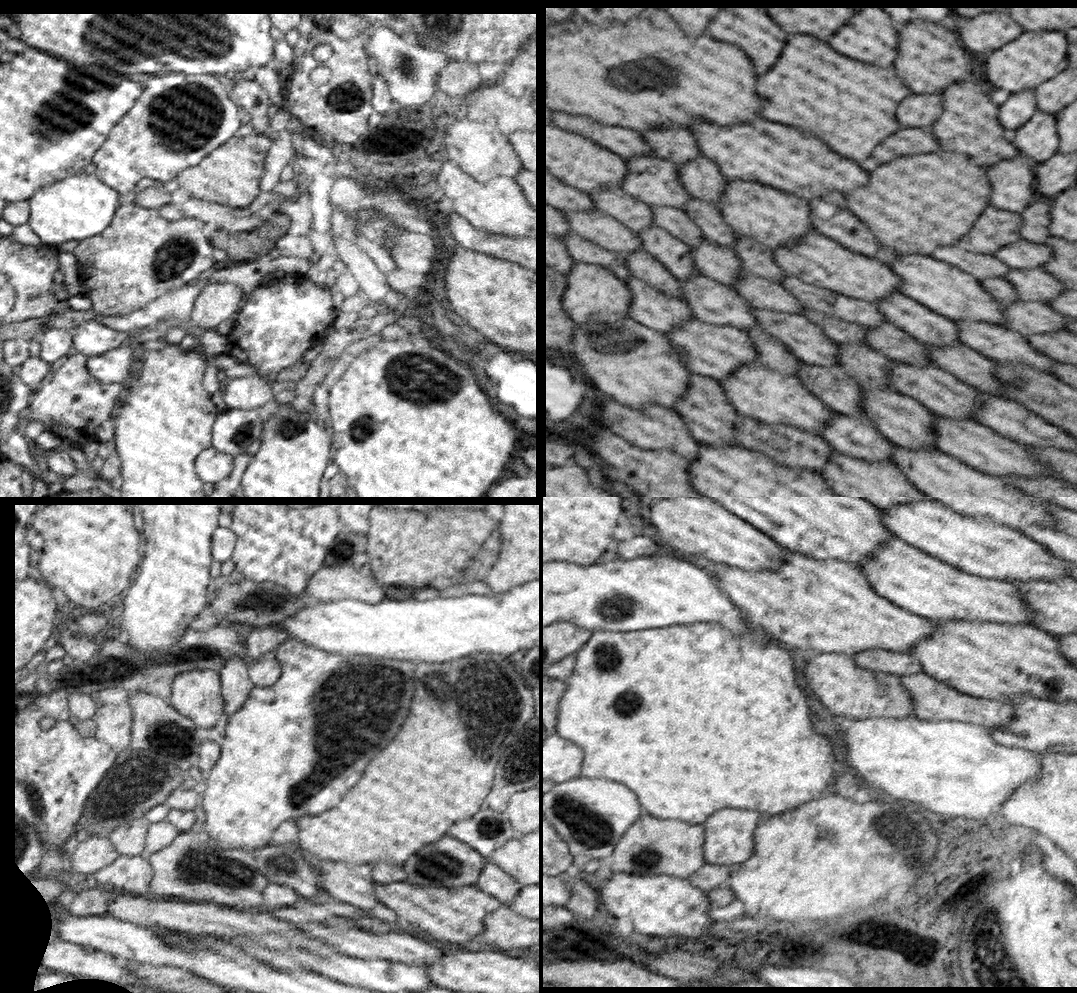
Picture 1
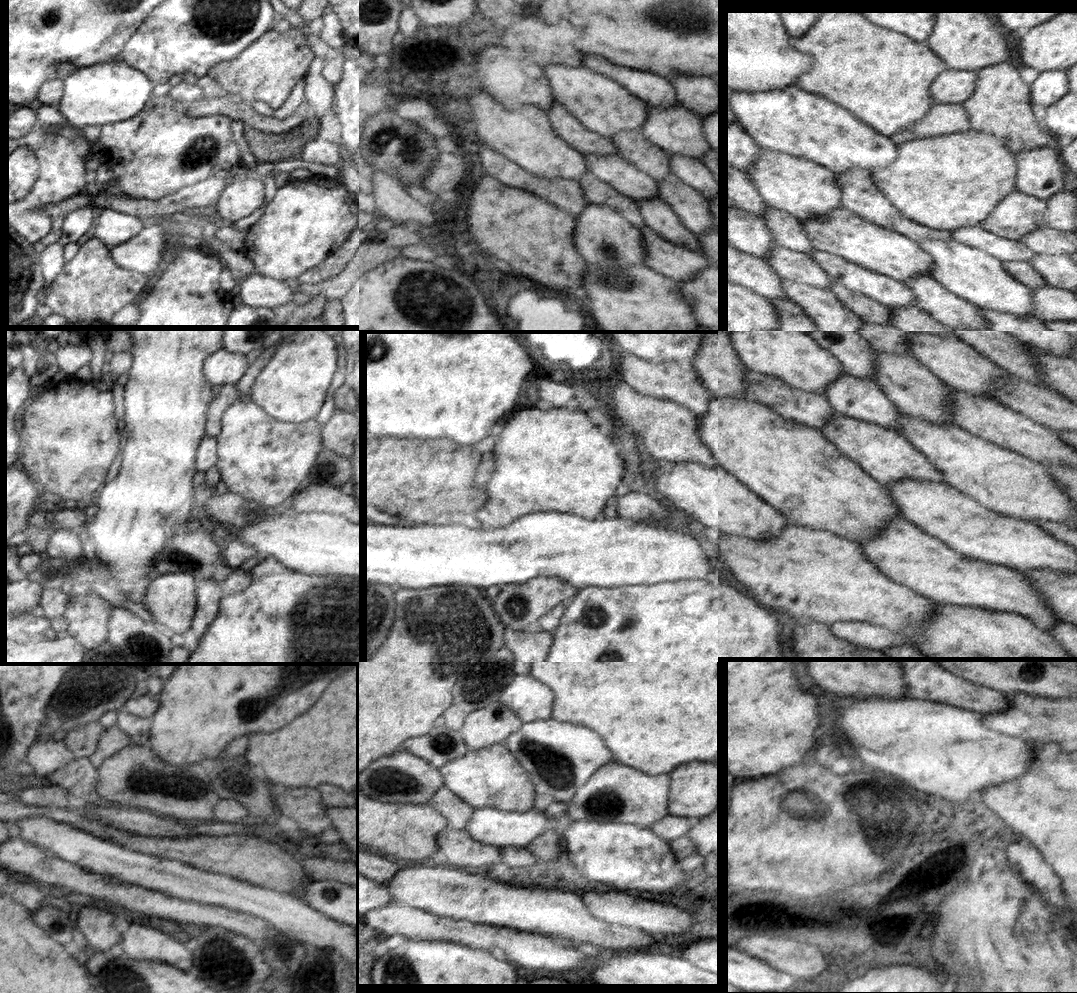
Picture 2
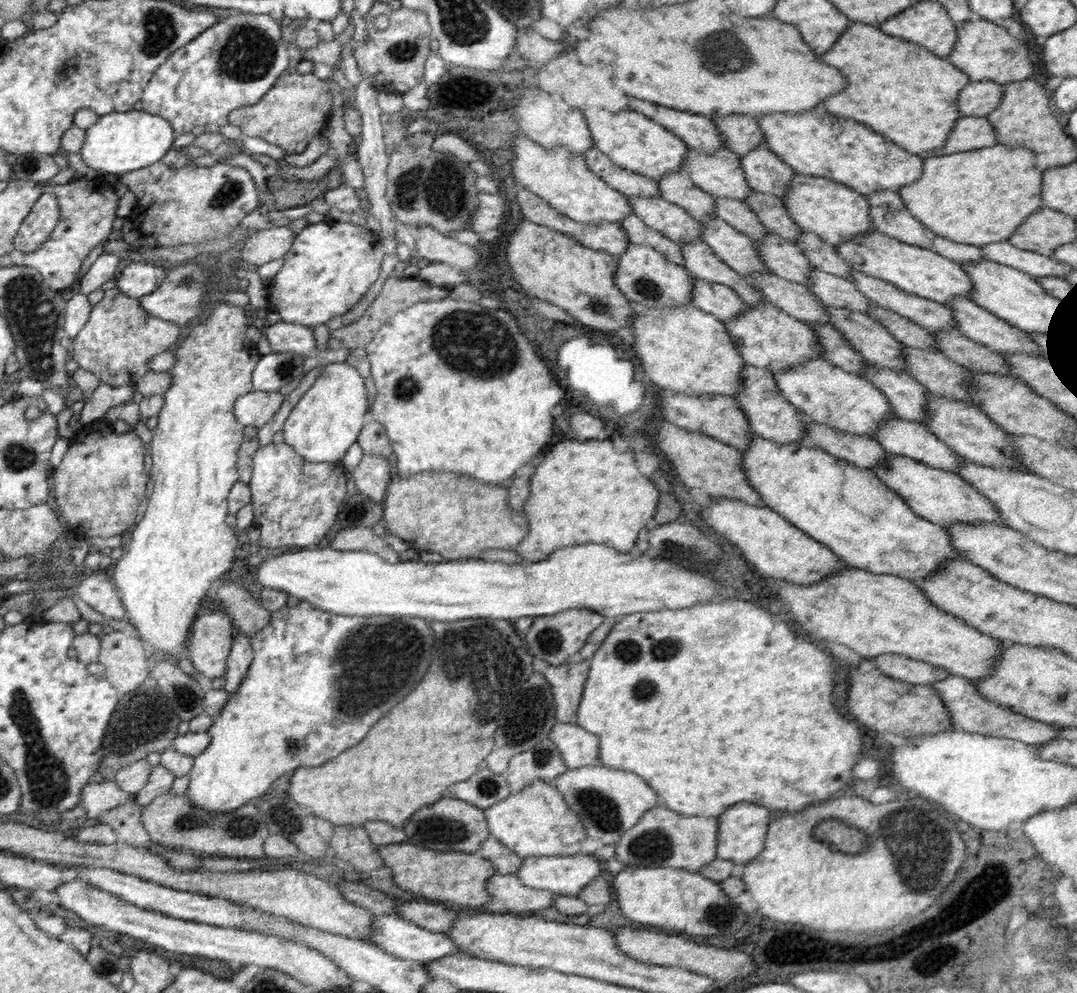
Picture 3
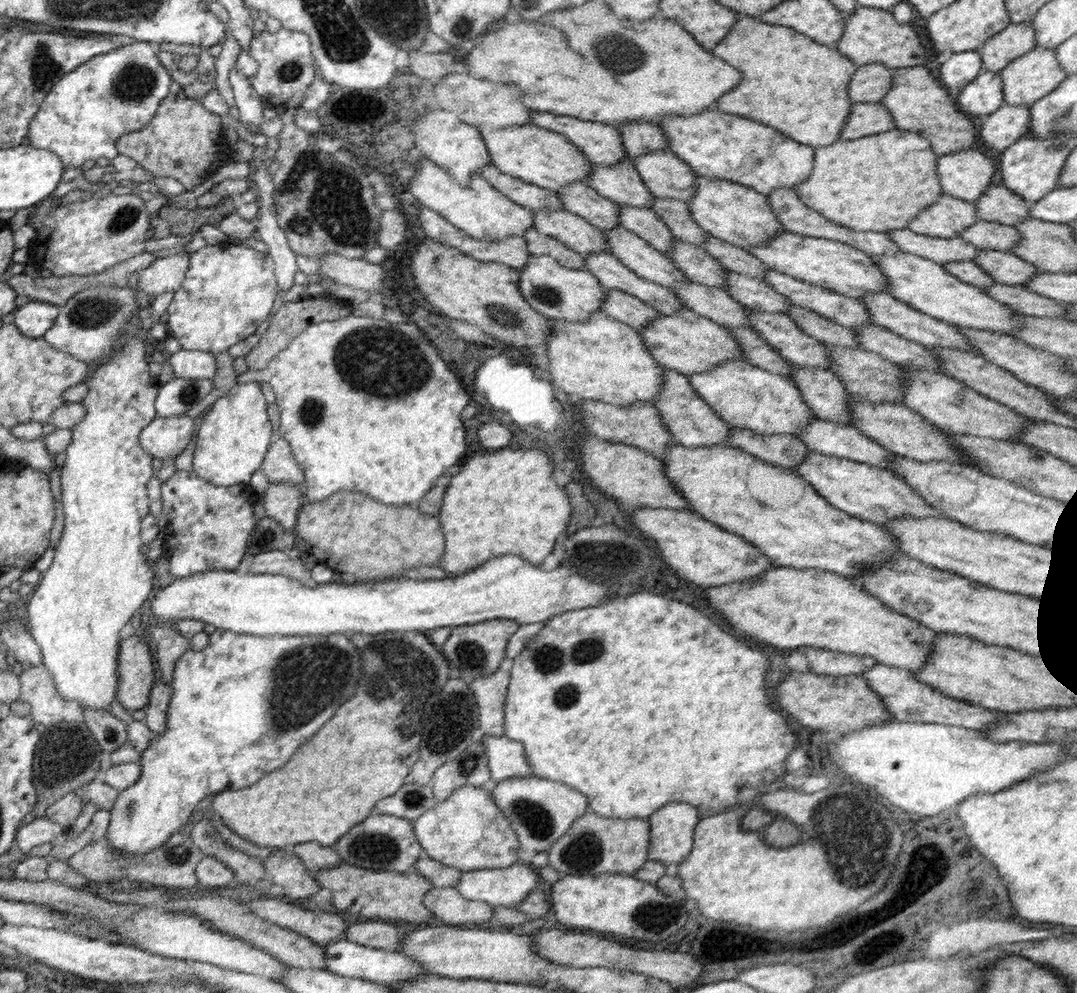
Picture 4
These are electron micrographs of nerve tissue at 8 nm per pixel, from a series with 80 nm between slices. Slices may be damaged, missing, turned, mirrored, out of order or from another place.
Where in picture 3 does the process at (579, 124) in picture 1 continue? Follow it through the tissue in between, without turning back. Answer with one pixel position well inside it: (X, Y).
(699, 132)

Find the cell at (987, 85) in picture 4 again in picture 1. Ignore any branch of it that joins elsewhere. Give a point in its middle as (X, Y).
(1037, 141)

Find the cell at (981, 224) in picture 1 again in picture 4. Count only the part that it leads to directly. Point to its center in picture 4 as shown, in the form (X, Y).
(948, 216)

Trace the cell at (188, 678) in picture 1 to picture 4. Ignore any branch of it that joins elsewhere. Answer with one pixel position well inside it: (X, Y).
(135, 666)

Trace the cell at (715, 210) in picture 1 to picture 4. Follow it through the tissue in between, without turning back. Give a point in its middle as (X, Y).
(675, 213)

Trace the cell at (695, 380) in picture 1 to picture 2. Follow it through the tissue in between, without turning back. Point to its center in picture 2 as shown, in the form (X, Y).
(717, 362)

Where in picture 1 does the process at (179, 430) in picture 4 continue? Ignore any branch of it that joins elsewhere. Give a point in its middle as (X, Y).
(213, 466)

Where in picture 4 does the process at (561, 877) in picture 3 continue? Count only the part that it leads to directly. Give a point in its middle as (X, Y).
(506, 888)

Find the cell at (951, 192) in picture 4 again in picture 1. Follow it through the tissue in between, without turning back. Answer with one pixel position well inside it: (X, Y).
(1013, 186)

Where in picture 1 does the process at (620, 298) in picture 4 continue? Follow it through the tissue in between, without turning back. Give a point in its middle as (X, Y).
(652, 309)

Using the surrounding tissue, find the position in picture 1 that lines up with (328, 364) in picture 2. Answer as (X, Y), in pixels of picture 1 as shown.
(320, 454)

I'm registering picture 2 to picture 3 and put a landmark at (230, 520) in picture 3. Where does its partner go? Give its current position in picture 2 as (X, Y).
(199, 479)

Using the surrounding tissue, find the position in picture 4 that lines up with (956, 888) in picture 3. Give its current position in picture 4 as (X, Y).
(887, 874)

